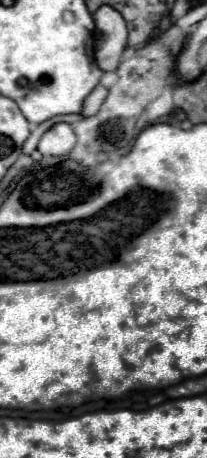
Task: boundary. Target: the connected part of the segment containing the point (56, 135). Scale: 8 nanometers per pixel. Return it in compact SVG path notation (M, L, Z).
M66 122L54 124L50 130L46 130L38 142L38 150L44 156L66 156L76 144L76 136L72 132L72 126Z

